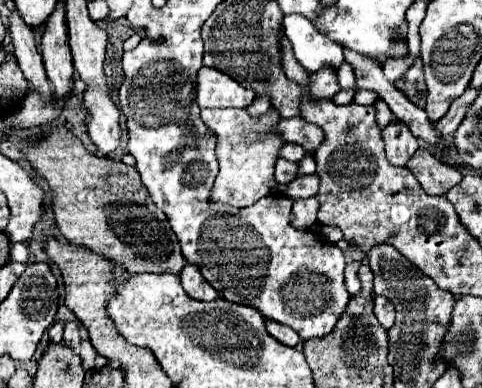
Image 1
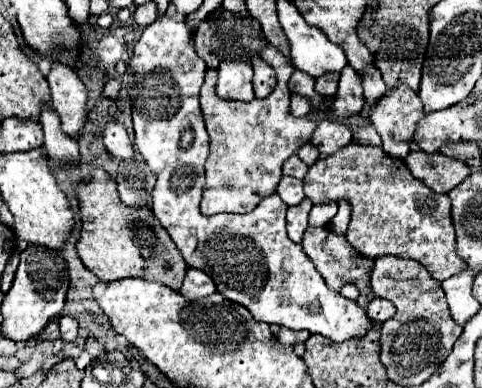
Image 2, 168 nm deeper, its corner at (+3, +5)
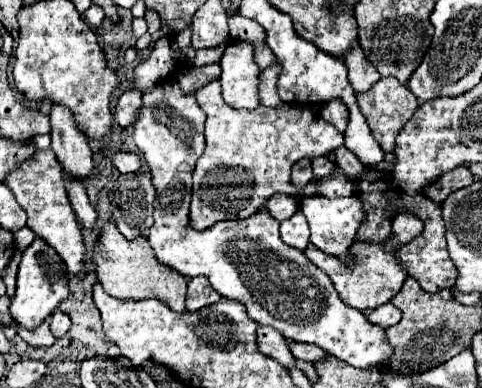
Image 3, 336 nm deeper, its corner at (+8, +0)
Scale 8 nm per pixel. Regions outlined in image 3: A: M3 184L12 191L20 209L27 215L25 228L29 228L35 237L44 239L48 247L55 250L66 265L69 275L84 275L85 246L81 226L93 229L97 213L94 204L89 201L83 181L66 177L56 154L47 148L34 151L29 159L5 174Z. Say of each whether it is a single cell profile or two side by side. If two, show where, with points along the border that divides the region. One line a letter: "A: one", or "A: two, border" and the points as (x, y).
A: two, border (66, 177), (65, 190), (67, 199), (81, 225)

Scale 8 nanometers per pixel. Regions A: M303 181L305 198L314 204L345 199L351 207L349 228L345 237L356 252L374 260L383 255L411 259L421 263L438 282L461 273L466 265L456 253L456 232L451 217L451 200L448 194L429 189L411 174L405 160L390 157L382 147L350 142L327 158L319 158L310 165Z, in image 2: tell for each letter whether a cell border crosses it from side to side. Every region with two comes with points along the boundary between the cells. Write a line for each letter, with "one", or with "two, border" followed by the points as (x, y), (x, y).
A: one

